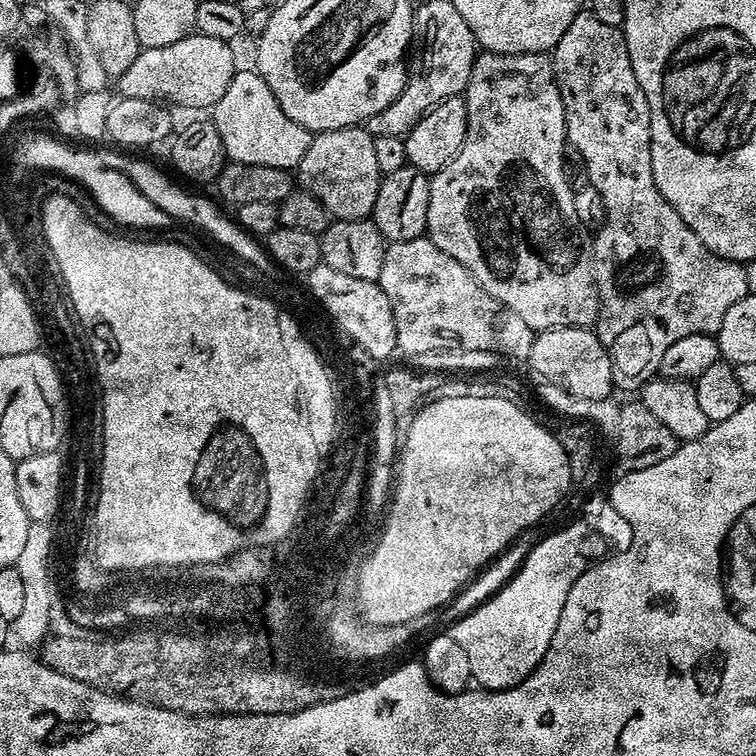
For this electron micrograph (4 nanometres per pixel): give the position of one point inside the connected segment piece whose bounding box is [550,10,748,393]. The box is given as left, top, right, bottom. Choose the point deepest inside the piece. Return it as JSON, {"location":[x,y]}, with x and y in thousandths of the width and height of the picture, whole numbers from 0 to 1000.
{"location":[869,373]}

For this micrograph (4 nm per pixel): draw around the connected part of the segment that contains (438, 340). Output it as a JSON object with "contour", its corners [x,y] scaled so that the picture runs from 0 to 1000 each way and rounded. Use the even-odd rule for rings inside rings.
{"contour":[[[565,311],[515,321],[500,374],[516,394],[516,410],[521,410],[528,470],[561,471],[586,460],[610,460],[614,466],[652,466],[672,476],[697,478],[706,437],[680,410],[648,390],[611,347],[595,341],[590,331],[579,331]]]}

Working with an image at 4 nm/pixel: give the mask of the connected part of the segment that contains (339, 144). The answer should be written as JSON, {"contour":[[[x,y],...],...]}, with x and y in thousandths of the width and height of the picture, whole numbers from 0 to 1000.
{"contour":[[[481,167],[443,169],[414,179],[394,224],[394,243],[401,253],[426,267],[435,287],[447,291],[491,287],[505,237],[492,181]]]}

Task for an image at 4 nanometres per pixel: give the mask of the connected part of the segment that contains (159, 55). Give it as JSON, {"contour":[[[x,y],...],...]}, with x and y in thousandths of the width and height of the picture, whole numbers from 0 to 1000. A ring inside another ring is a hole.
{"contour":[[[258,42],[229,60],[189,63],[176,86],[155,102],[156,124],[161,130],[228,135],[257,146],[282,144],[315,93],[307,62],[303,54]]]}

